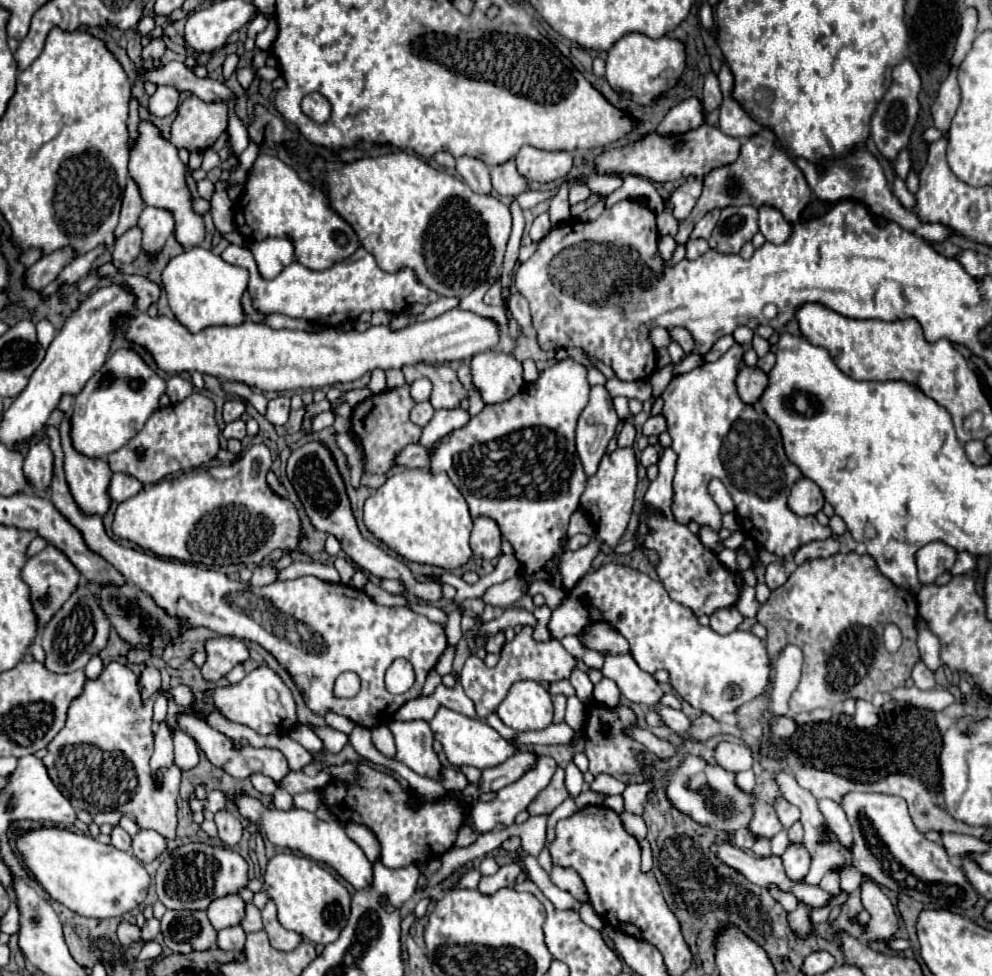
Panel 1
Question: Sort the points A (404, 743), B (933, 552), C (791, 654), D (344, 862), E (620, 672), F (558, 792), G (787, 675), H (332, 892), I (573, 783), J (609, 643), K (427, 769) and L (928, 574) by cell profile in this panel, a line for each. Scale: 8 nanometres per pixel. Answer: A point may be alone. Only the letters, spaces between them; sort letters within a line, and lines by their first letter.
A K
B L
C G
D
E
F
H
I
J

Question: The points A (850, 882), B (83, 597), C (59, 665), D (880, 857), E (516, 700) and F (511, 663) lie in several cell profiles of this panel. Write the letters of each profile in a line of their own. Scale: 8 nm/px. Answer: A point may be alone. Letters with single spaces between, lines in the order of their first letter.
A
B C
D
E
F

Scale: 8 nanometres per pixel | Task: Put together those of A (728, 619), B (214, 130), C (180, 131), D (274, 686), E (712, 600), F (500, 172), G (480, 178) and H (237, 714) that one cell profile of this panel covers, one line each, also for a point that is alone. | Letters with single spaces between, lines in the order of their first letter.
A
B C
D H
E
F
G

